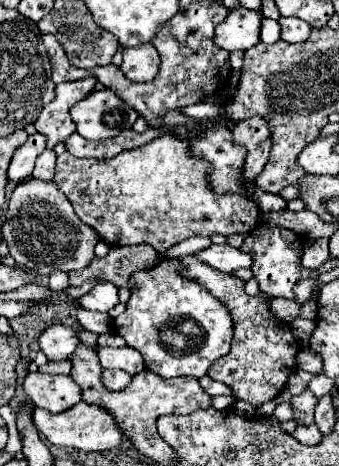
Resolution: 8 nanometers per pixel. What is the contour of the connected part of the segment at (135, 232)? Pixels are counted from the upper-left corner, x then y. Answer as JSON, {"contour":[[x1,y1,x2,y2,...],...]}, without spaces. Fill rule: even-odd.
{"contour":[[161,135,105,161,79,159,65,151,57,157,53,181,67,195,79,219,93,227,107,245,147,243,153,245,157,253,163,253,193,235,245,235,257,227,257,205,237,193,213,193,207,187,209,169,205,161,189,157,189,145,183,139]]}

